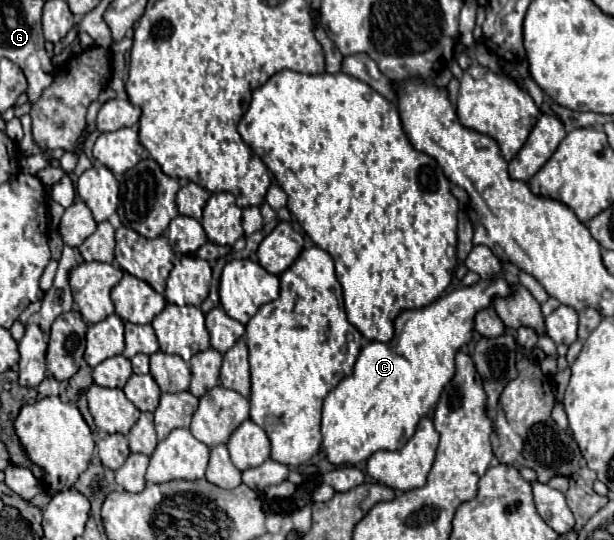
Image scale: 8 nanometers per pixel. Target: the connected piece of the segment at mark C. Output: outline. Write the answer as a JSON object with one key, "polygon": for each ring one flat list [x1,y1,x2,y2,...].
{"polygon":[[505,275,481,279,477,285,455,289,423,309,403,311,395,319,395,337,389,343,367,343,353,375,343,379,323,403,323,449,333,467,359,465,375,451,397,451,411,439,419,419,439,401,443,387,455,375,455,353,471,339,473,317,495,295,509,295]]}

